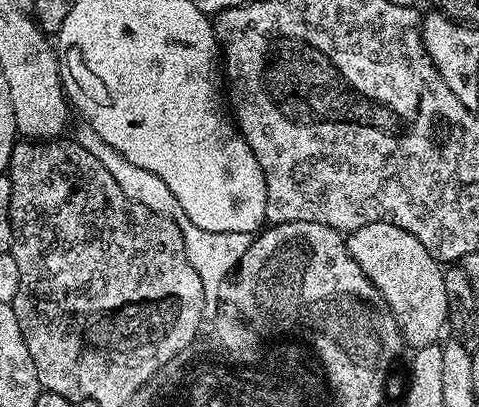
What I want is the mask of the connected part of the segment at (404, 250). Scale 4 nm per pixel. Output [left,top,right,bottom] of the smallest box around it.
[346,224,450,351]

